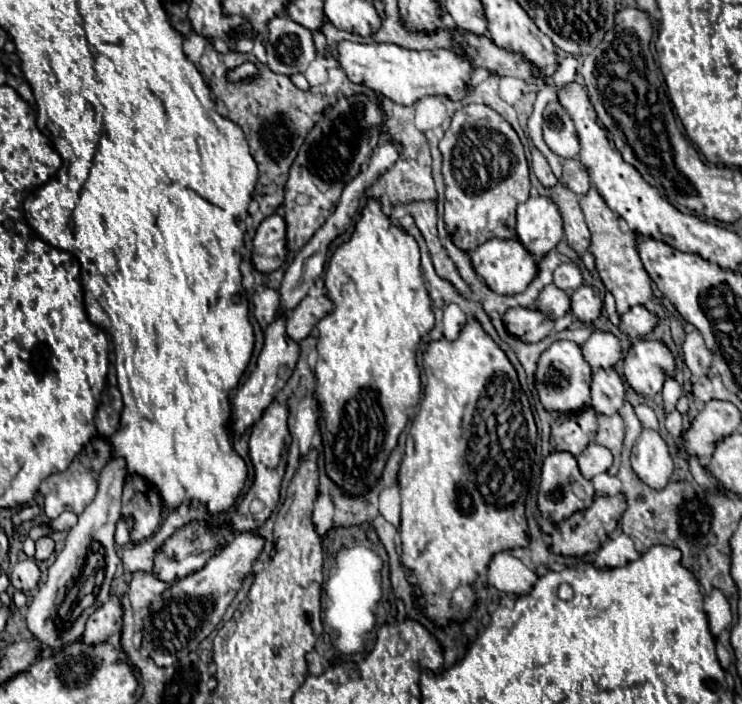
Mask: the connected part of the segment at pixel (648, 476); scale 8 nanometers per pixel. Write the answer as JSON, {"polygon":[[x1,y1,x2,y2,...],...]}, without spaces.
{"polygon":[[643,429,635,451,631,455,631,465,637,477,653,489,663,489,673,473,673,459,669,455,667,443,655,429]]}

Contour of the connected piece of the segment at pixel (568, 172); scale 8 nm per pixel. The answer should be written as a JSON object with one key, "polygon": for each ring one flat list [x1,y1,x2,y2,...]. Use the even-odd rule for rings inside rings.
{"polygon":[[575,157,575,159,561,159,561,165,563,165,563,177,561,177,563,183,577,195,587,193,587,189,591,187,591,181,583,163]]}

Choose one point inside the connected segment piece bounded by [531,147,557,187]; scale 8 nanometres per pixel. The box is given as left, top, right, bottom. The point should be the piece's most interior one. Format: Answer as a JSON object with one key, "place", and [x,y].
{"place":[541,168]}

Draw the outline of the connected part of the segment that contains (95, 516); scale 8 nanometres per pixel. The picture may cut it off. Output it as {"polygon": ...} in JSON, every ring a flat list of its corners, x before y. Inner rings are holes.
{"polygon":[[113,457,99,475,99,491,93,503,79,515,77,525,69,531,65,547,49,567,45,587,37,591,27,611,27,629,43,649,61,651,65,645,83,637,85,623,109,599,109,585,115,575,119,557,115,553,115,525,121,513,121,491,127,475,125,459]]}

